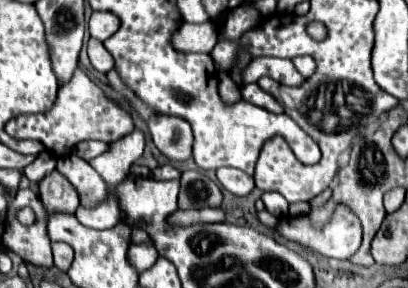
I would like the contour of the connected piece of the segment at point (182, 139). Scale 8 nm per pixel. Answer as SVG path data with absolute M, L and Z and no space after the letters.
M116 69L108 71L108 81L112 89L122 93L140 113L140 117L148 123L154 145L160 149L162 155L166 155L170 161L186 161L192 157L192 129L188 121L152 111L136 95L132 95L132 89L128 89L128 85L120 81L120 75L116 73Z

